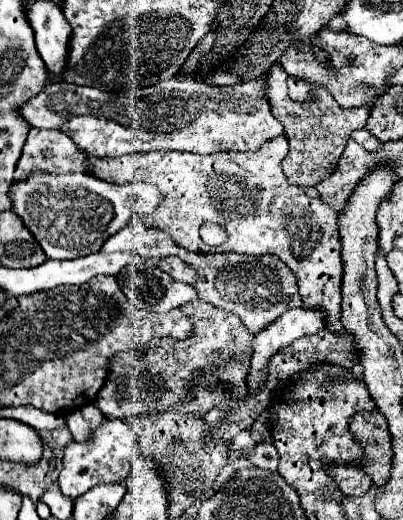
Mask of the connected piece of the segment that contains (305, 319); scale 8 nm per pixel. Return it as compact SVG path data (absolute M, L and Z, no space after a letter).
M293 308L283 312L275 322L271 322L269 326L265 326L261 332L257 332L253 336L253 358L251 358L251 370L247 374L247 386L249 392L261 392L261 388L267 382L269 376L269 366L271 366L271 358L285 346L289 346L293 340L301 338L301 336L309 336L315 332L321 332L327 326L327 312L323 308Z

